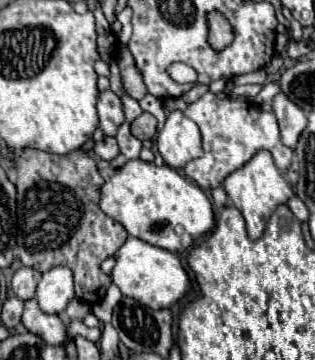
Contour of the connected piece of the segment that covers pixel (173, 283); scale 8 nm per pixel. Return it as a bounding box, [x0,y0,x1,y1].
[111,236,189,308]

